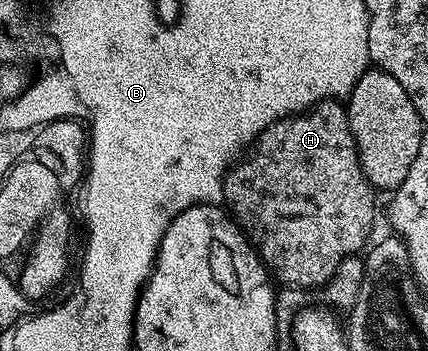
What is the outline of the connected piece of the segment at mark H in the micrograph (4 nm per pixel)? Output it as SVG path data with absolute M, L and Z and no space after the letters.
M325 99L300 114L279 119L260 133L251 153L248 159L240 158L223 179L223 197L230 214L257 248L264 267L278 282L280 279L280 284L322 288L338 265L359 251L375 223L377 192L361 169L346 106Z

